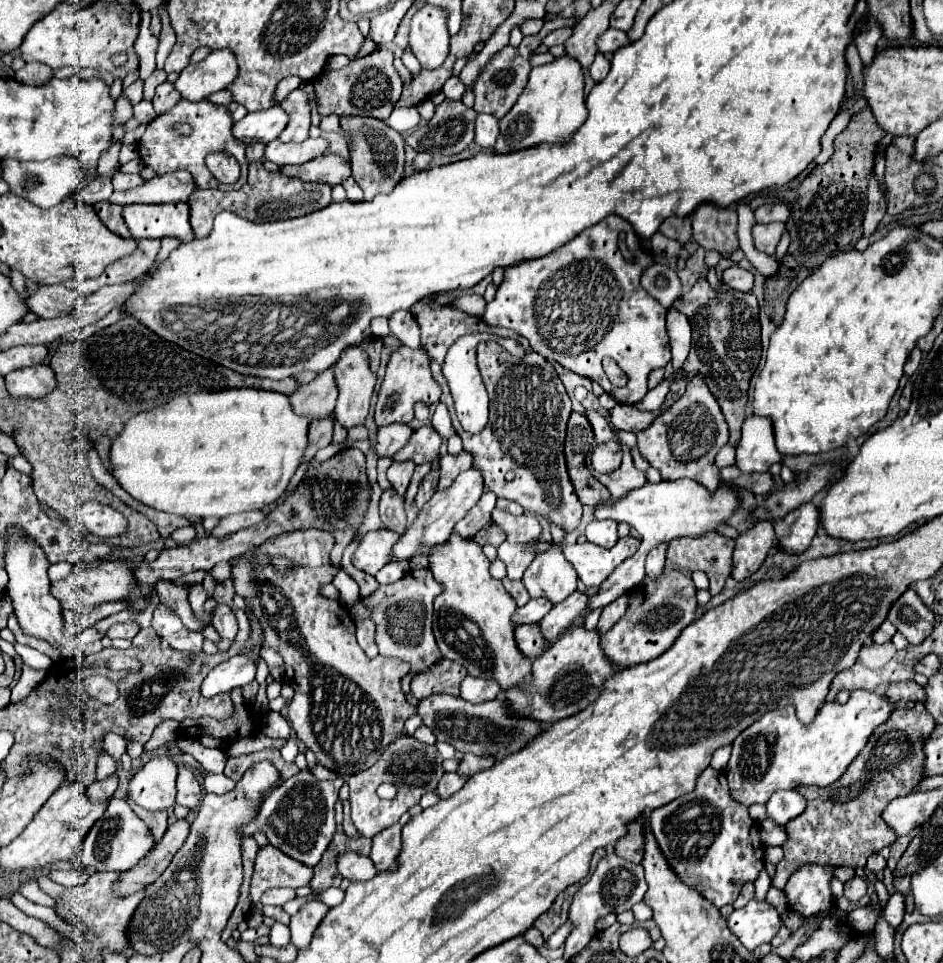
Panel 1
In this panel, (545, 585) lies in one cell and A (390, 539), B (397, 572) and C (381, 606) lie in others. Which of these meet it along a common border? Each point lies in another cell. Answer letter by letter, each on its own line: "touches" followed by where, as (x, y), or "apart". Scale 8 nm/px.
A: apart
B: apart
C: apart

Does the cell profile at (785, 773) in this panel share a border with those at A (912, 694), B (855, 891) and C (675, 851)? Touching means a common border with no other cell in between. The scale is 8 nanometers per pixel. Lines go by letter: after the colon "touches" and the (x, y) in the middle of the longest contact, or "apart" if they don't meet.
A: touches (887, 698)
B: apart
C: touches (730, 794)

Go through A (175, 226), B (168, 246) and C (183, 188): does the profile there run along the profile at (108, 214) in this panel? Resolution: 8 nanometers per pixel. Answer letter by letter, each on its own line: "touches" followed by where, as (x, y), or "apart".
A: touches (125, 223)
B: apart
C: touches (114, 203)

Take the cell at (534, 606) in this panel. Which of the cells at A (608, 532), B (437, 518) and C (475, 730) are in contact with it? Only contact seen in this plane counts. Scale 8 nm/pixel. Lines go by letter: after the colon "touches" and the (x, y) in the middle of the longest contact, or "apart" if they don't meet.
A: apart
B: apart
C: apart

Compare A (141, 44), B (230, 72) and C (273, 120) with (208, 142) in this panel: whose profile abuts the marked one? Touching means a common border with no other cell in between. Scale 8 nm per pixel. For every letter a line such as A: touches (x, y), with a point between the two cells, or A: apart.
A: apart
B: touches (192, 100)
C: touches (236, 138)

